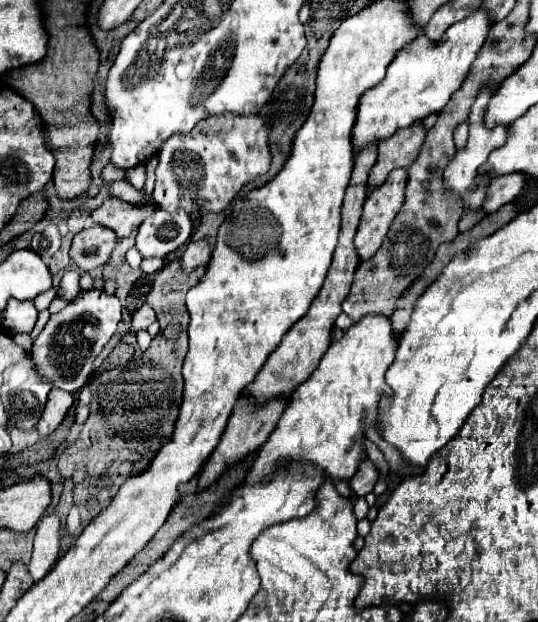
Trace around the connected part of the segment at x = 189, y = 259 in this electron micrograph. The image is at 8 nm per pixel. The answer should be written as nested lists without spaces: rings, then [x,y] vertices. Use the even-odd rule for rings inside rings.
[[[191,241],[181,257],[181,269],[183,273],[191,273],[199,267],[205,267],[211,257],[211,247],[205,241]]]

